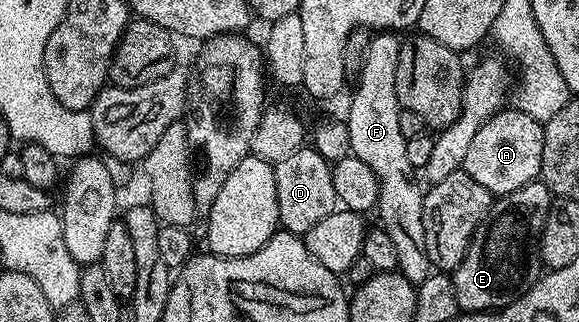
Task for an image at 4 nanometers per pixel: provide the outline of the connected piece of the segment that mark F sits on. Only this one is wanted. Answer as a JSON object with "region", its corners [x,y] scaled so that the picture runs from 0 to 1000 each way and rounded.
{"region":[[[653,99],[641,115],[629,199],[620,224],[604,345],[594,376],[604,425],[604,478],[629,500],[653,562],[649,661],[656,711],[670,720],[684,770],[686,848],[712,879],[732,873],[746,845],[739,758],[732,733],[731,581],[715,568],[717,531],[705,509],[705,460],[698,410],[691,410],[687,301],[684,298],[684,199],[694,134],[680,99]]]}

